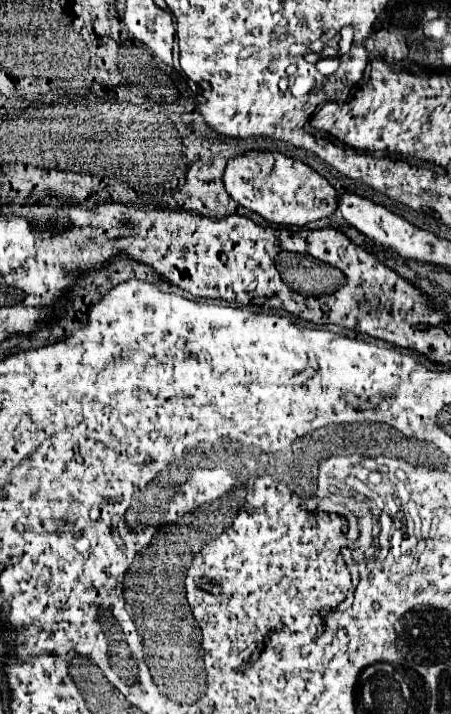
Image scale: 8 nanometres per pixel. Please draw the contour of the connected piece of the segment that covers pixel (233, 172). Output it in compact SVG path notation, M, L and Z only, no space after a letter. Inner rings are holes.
M250 151L228 161L224 185L228 195L240 207L246 207L278 225L306 225L330 217L338 207L338 195L322 175L282 153Z

